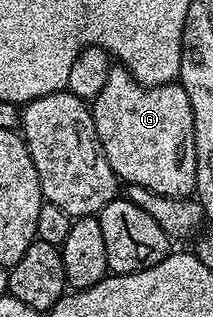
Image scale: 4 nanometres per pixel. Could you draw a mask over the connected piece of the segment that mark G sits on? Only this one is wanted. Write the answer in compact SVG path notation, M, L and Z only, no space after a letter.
M124 67L110 68L103 89L91 102L94 131L100 151L114 174L126 186L138 184L147 191L176 198L188 198L197 184L197 160L193 155L193 116L187 91L180 83L167 85L140 85Z

